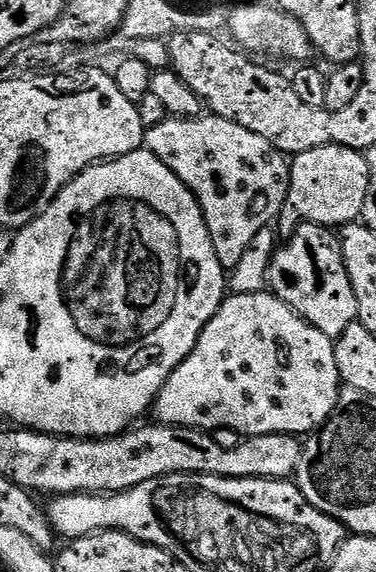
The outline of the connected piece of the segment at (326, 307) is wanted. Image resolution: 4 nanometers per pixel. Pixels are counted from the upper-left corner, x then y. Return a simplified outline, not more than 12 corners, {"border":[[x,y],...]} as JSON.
{"border":[[300,228],[268,287],[322,333],[357,322],[340,239]]}

